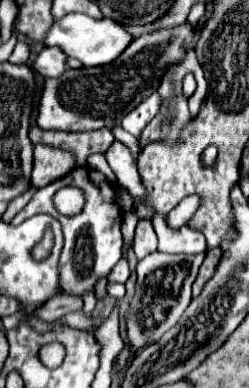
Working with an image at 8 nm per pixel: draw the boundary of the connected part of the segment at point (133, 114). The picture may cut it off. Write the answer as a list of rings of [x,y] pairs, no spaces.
[[[158,93],[150,95],[150,99],[142,101],[134,111],[130,111],[130,115],[122,119],[122,127],[134,137],[140,137],[140,133],[150,123],[150,119],[160,111],[160,107],[162,107],[162,97]]]

